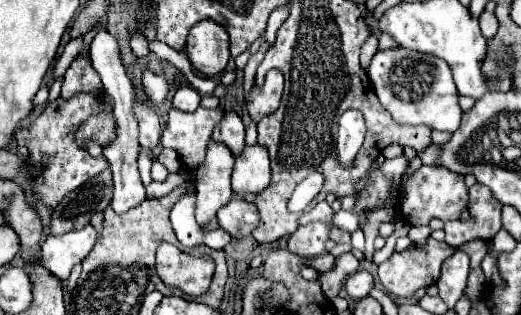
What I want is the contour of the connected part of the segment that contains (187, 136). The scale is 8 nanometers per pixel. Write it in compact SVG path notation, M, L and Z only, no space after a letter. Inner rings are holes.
M171 105L169 121L161 135L161 145L175 149L183 163L197 167L205 157L213 127L219 123L221 115L221 109L199 107L193 113L185 113Z

